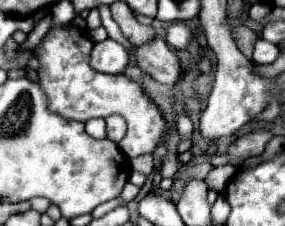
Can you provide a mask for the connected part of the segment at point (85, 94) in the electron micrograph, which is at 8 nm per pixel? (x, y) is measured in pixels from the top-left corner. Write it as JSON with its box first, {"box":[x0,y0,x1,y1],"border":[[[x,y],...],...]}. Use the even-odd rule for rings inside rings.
{"box":[37,26,165,158],"border":[[[65,26],[49,32],[43,38],[43,46],[37,52],[41,62],[39,84],[49,96],[49,106],[53,112],[61,114],[69,120],[87,122],[91,116],[107,118],[111,114],[119,114],[127,120],[127,134],[123,138],[123,154],[127,158],[135,158],[141,154],[149,154],[157,148],[157,144],[165,138],[165,120],[157,106],[143,94],[141,86],[123,76],[109,76],[95,72],[89,66],[93,42],[85,38],[85,32],[75,26]]]}

